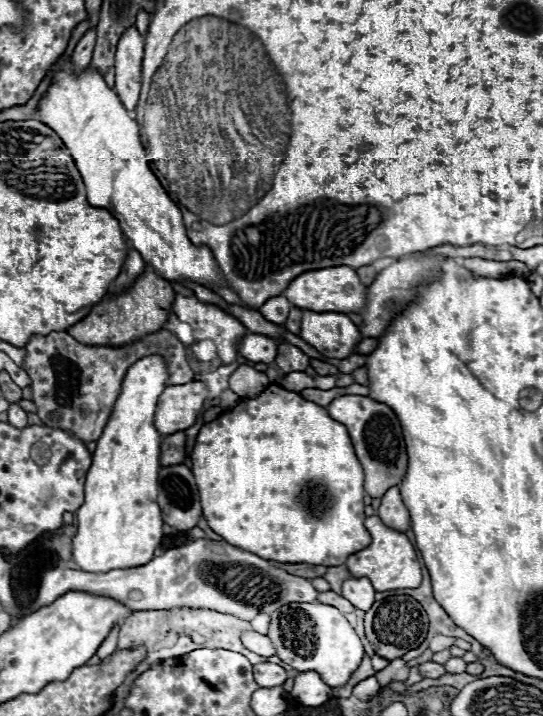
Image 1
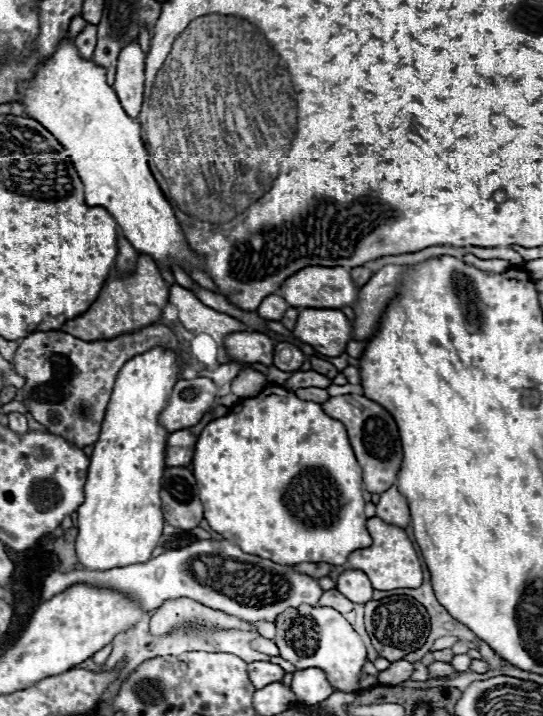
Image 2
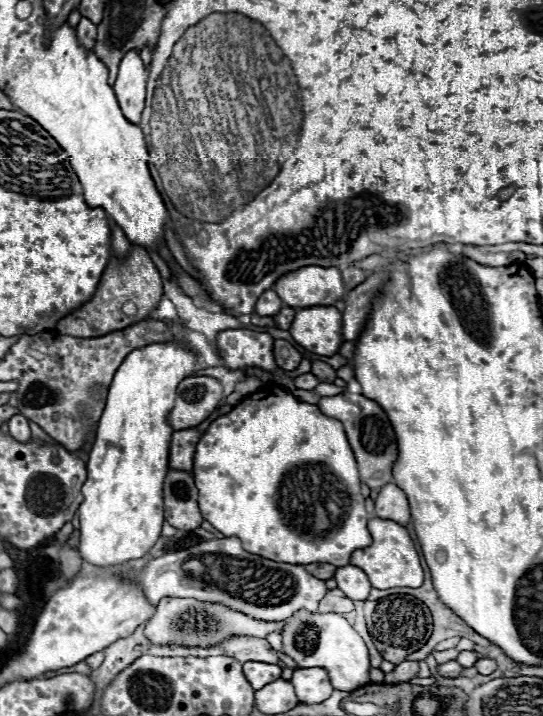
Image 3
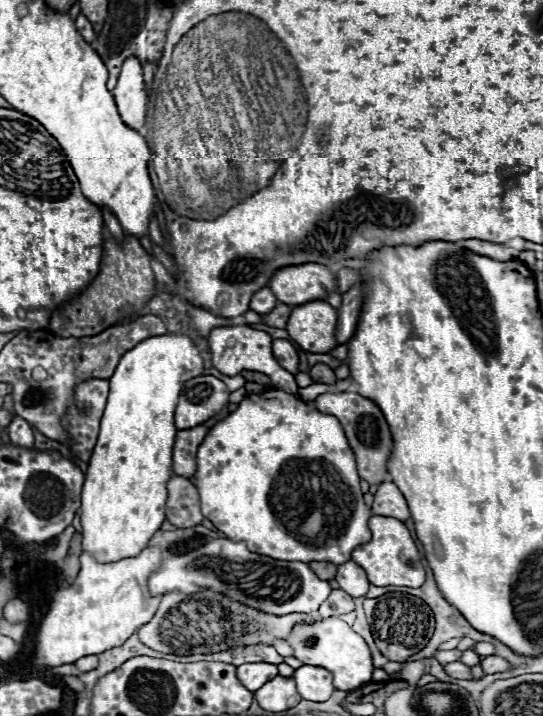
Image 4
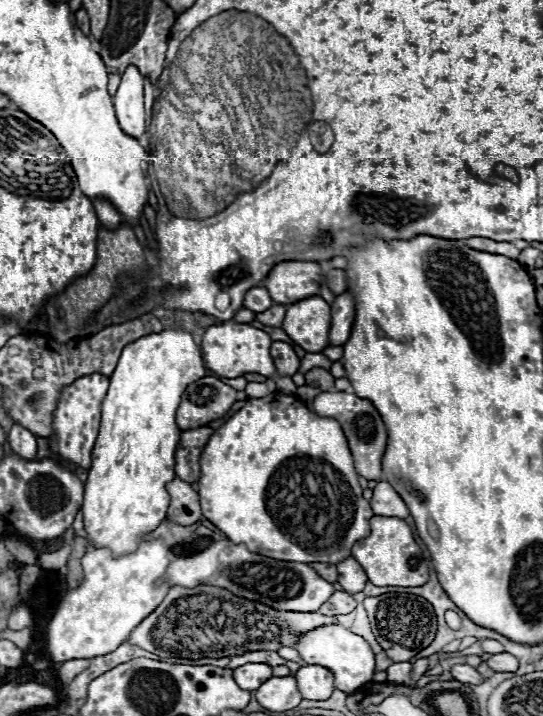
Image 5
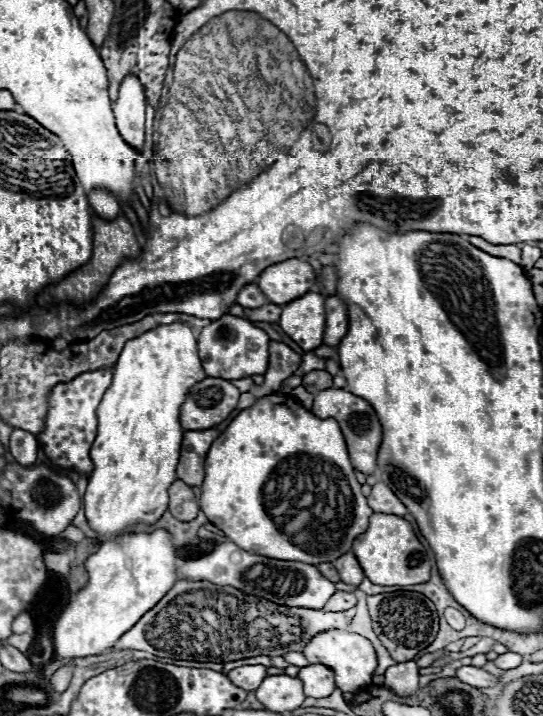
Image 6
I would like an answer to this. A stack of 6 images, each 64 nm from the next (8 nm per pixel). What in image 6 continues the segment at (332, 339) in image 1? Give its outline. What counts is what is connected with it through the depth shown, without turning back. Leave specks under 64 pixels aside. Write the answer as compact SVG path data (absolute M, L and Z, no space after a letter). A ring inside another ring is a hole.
M312 290L306 292L282 306L278 322L302 350L310 352L318 348L324 334L324 298Z

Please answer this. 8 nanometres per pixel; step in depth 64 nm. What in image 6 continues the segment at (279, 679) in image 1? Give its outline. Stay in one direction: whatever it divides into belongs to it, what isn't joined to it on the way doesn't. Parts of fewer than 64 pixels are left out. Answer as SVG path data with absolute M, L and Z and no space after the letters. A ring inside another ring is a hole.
M240 666L230 670L228 680L242 688L242 690L256 690L256 686L260 686L260 678L266 678L266 668L264 666Z

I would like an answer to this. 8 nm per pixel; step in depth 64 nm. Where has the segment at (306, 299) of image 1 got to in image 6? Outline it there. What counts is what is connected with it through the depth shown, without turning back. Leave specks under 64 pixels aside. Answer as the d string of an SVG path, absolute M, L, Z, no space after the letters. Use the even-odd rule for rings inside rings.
M290 258L268 266L258 276L256 284L270 304L284 306L312 290L316 284L316 274L308 262Z

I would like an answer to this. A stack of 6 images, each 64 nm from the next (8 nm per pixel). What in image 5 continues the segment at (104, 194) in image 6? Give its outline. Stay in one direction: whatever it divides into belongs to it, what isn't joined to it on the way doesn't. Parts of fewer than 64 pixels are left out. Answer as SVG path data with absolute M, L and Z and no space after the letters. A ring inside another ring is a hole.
M94 198L94 210L98 214L98 220L102 226L106 228L118 228L122 218L118 214L118 210L114 208L114 204L106 198Z

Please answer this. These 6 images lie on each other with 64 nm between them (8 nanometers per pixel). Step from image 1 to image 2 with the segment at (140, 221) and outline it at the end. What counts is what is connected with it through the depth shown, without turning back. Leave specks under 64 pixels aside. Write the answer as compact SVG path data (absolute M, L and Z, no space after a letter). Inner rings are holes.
M70 36L62 38L60 44L56 46L56 52L36 66L32 80L18 84L18 94L20 94L18 102L24 106L26 114L38 120L68 150L72 164L84 184L88 206L106 208L110 216L118 222L130 244L142 254L152 256L156 262L164 262L168 268L172 264L192 268L204 266L204 258L188 248L180 224L176 222L176 216L172 212L172 206L164 198L158 182L154 180L148 168L141 125L134 118L128 118L128 114L124 114L116 92L106 84L106 70L92 60L84 60L78 54L78 48L70 40Z

